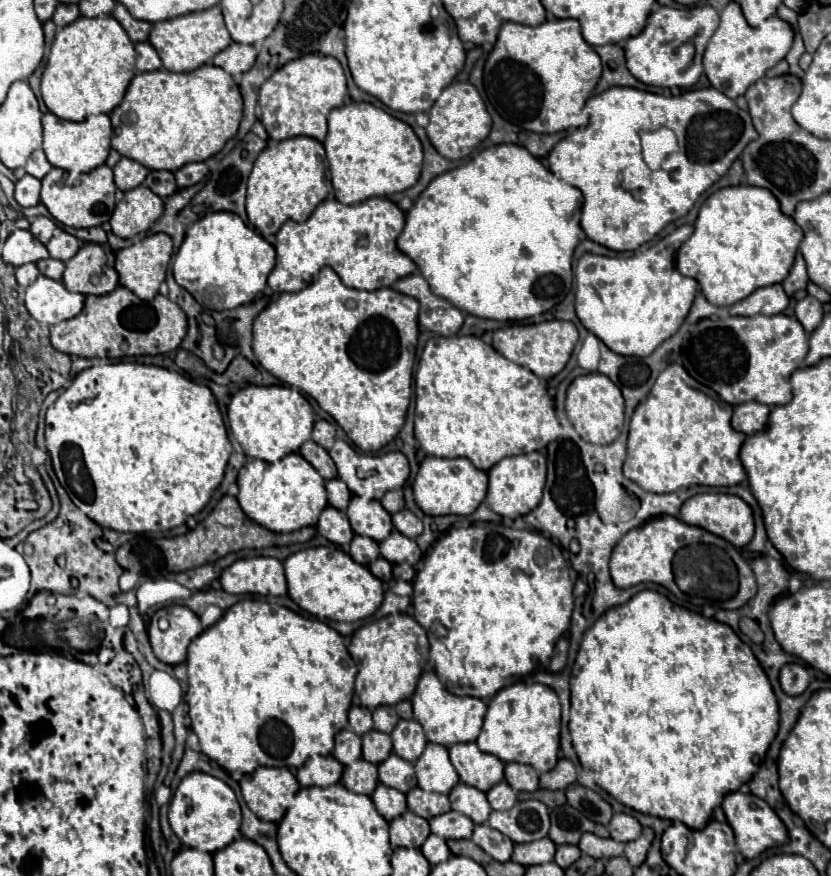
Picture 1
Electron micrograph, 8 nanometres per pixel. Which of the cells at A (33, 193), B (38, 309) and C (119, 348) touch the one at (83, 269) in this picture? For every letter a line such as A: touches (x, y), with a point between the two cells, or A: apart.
A: apart
B: touches (71, 291)
C: touches (103, 293)

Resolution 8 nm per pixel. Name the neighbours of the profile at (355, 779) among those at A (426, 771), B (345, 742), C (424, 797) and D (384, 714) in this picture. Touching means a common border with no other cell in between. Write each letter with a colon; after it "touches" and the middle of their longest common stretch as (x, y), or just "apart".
A: apart
B: touches (353, 761)
C: apart
D: apart

